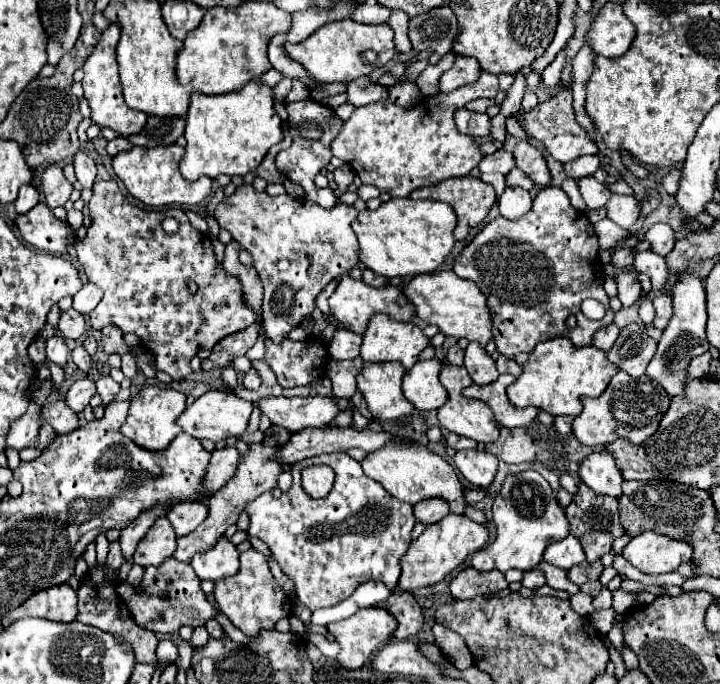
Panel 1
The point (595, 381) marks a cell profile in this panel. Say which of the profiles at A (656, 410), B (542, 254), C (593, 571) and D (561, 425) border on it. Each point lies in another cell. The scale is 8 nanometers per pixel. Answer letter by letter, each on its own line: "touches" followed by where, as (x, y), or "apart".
A: touches (596, 395)
B: touches (559, 336)
C: apart
D: touches (564, 415)

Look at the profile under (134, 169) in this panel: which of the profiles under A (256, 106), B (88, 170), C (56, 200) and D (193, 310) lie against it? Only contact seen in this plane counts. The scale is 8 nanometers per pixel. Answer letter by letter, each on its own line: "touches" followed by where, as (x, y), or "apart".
A: touches (188, 179)
B: apart
C: apart
D: touches (166, 207)

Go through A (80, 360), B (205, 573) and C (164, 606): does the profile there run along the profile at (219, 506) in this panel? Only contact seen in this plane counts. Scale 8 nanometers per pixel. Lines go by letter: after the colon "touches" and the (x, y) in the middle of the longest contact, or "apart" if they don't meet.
A: apart
B: touches (206, 549)
C: touches (180, 561)

